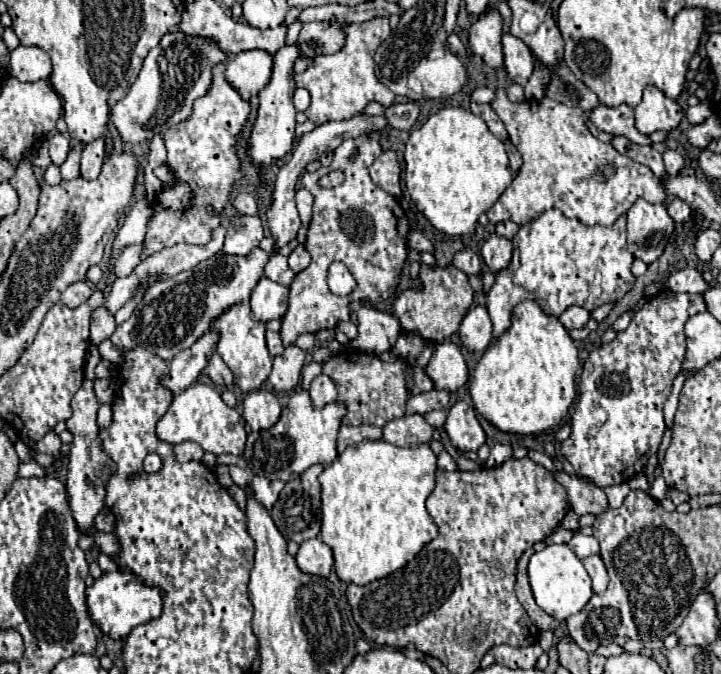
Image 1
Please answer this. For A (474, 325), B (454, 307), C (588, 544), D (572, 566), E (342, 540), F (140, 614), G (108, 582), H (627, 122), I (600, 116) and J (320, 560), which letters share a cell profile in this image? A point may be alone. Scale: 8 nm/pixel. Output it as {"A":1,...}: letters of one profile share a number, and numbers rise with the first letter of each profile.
{"A":1,"B":2,"C":3,"D":4,"E":5,"F":6,"G":6,"H":7,"I":7,"J":8}

